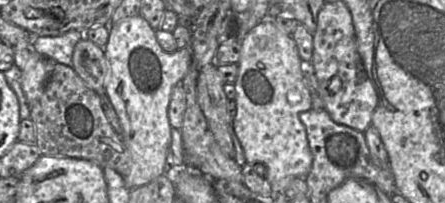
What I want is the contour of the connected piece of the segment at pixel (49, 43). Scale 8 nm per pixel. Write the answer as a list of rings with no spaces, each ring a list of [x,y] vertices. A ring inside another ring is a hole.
[[[70,30],[56,37],[33,37],[32,45],[38,55],[72,67],[74,47],[83,37],[85,37],[84,32]]]

